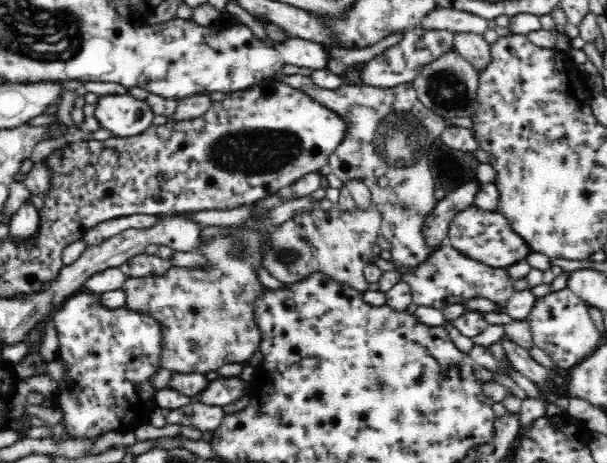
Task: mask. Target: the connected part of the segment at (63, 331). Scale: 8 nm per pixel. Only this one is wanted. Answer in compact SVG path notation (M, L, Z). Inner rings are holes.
M84 290L75 293L74 295L68 297L52 314L53 324L56 329L56 334L58 337L59 347L57 350L56 358L59 358L67 366L67 379L65 381L60 381L59 392L56 397L59 397L59 403L56 405L60 407L60 410L64 413L63 422L67 424L67 436L73 436L74 438L96 438L104 432L130 432L135 431L139 426L143 424L149 424L148 418L150 412L156 408L156 403L154 403L154 388L150 385L148 378L158 370L158 362L160 362L160 342L162 342L162 335L160 335L160 325L156 324L156 319L152 316L144 313L136 313L132 310L126 309L126 307L117 308L114 310L106 309L100 305L98 301L98 295L86 292Z

